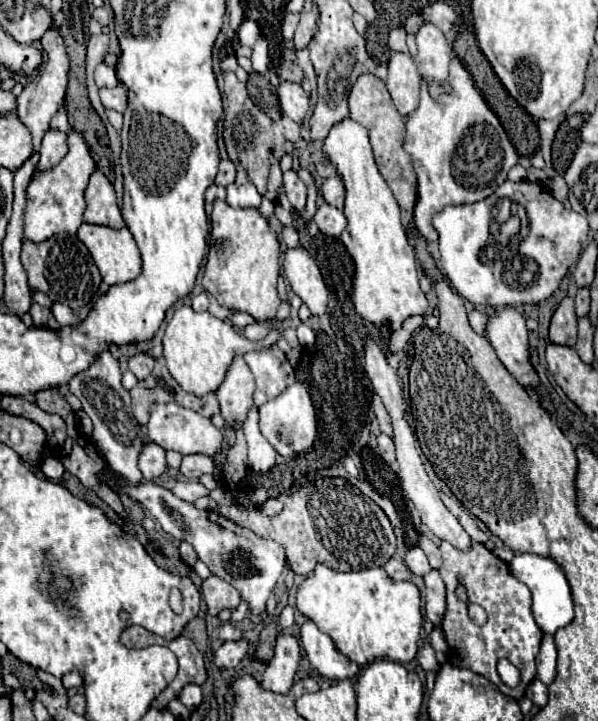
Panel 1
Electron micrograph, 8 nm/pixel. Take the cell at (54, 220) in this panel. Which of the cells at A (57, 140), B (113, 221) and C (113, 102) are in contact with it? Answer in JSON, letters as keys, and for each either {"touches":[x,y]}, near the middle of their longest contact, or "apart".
{"A":{"touches":[60,159]},"B":{"touches":[84,196]},"C":"apart"}

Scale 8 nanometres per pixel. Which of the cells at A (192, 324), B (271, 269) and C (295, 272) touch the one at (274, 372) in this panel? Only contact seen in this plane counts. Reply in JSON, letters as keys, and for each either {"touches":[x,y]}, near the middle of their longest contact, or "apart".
{"A":{"touches":[259,348]},"B":"apart","C":"apart"}

